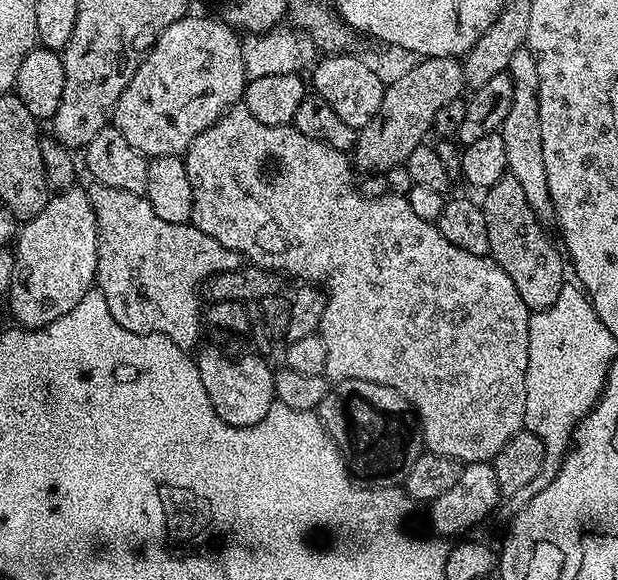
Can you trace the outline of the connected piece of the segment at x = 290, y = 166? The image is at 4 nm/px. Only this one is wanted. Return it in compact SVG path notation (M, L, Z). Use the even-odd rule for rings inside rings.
M236 104L236 105L234 105L234 106L232 106L232 107L231 107L231 109L230 109L230 110L227 110L227 111L225 111L225 112L224 112L224 114L223 114L223 115L222 115L222 116L220 116L220 118L219 118L219 119L217 119L217 121L215 121L215 123L213 123L213 125L211 125L211 126L210 126L210 127L209 127L209 128L205 128L205 132L201 132L201 136L197 136L197 140L193 140L193 144L189 144L189 148L188 148L188 149L187 149L187 152L186 152L186 155L185 155L185 161L186 161L186 163L187 163L187 171L188 171L188 172L189 172L189 184L193 184L193 212L192 212L192 213L191 213L191 220L190 220L190 225L192 225L192 226L196 226L196 227L197 227L197 228L201 228L201 232L205 232L205 236L213 236L213 240L217 240L217 241L218 241L218 242L219 242L219 243L220 243L220 244L221 244L221 245L222 245L222 246L224 246L224 248L225 248L225 249L227 249L227 250L232 250L232 251L233 251L233 252L237 252L237 253L238 253L238 254L239 254L239 255L241 255L241 256L242 256L242 258L243 258L243 259L244 259L244 260L246 260L246 261L247 261L247 262L248 262L248 263L250 263L250 265L253 265L253 266L258 266L258 267L259 267L259 269L260 269L260 270L273 270L273 271L276 271L276 272L282 272L282 273L283 273L283 274L284 274L284 275L286 275L286 274L285 274L285 273L287 273L287 274L292 274L292 276L293 276L293 277L295 277L295 278L303 278L303 279L299 279L299 280L319 280L319 279L315 279L315 278L323 278L323 277L325 277L325 276L326 276L326 274L331 274L331 273L333 273L333 272L334 272L334 270L335 270L335 261L337 261L337 260L338 260L338 258L339 258L339 253L341 253L341 252L342 252L342 250L343 250L343 246L342 246L342 244L341 244L341 243L339 243L339 233L341 233L341 232L342 232L342 230L347 230L347 229L349 229L349 228L350 228L350 226L351 226L351 225L353 225L353 224L354 224L354 222L359 222L359 275L355 275L355 274L331 274L331 275L329 275L329 276L328 276L328 278L327 278L327 286L328 286L328 287L327 287L327 286L326 286L326 289L327 289L327 291L326 291L326 296L327 296L327 303L326 303L326 304L325 304L325 312L324 312L324 313L323 313L323 315L322 315L322 316L321 316L321 324L320 324L320 325L319 325L319 333L318 333L318 335L319 335L319 337L320 337L320 338L322 338L322 340L323 340L323 343L324 343L324 344L325 344L325 368L324 368L324 369L323 369L323 374L324 374L324 375L326 375L326 377L327 377L327 378L328 378L328 379L331 379L331 380L334 380L334 381L335 381L335 382L344 382L344 381L345 381L345 380L369 380L369 381L370 381L370 382L376 382L376 383L377 383L377 384L385 384L385 385L386 385L386 386L388 386L388 387L389 387L389 388L393 388L393 389L394 389L394 390L396 390L396 391L397 391L397 392L401 392L401 396L405 396L405 397L406 397L406 398L407 398L407 399L408 399L408 400L409 400L409 404L410 404L410 405L411 405L411 406L412 406L412 408L413 408L413 409L415 409L415 415L416 415L416 416L418 416L418 417L419 417L419 428L420 428L420 430L422 430L422 432L423 432L423 445L424 445L424 447L426 447L426 449L427 449L427 450L428 450L428 451L430 451L430 453L433 453L433 454L436 454L436 455L437 455L437 456L445 456L445 457L446 457L446 458L451 458L451 459L453 459L453 460L454 460L454 462L458 462L458 463L460 463L460 464L466 464L466 463L469 463L469 462L491 462L491 461L492 461L492 460L493 460L493 459L495 459L495 457L496 457L496 456L497 456L497 452L501 452L501 448L505 448L505 444L509 444L509 440L513 440L513 436L514 436L514 435L515 435L515 434L518 434L518 433L519 433L519 431L520 431L520 430L522 430L522 429L524 429L524 425L523 425L523 421L524 421L524 420L525 420L525 384L524 384L524 383L523 383L523 381L524 381L524 380L525 380L525 376L526 376L526 375L527 375L527 369L528 369L528 368L529 368L529 320L530 320L530 319L531 319L531 314L530 314L530 313L529 313L529 311L528 311L528 308L527 308L527 305L526 305L526 304L525 304L525 300L521 300L521 292L517 292L517 288L516 288L516 286L514 286L514 285L513 285L513 280L509 280L509 276L508 276L508 275L507 275L507 274L506 274L506 273L505 273L505 272L504 272L504 271L503 271L503 269L502 269L502 268L500 268L500 266L498 266L498 265L497 265L497 263L495 263L495 259L494 259L494 258L492 258L492 257L490 257L490 256L473 256L473 252L465 252L465 251L464 251L464 250L462 250L462 249L461 249L461 248L457 248L457 247L456 247L456 246L454 246L454 245L453 245L453 244L449 244L449 240L445 240L445 236L441 236L441 235L440 235L440 234L439 234L439 227L438 227L438 225L437 225L437 224L436 224L436 223L432 223L432 222L429 222L429 221L425 221L425 220L420 220L420 219L418 219L418 215L415 215L415 213L414 213L414 211L413 211L413 208L412 208L412 207L410 207L410 205L409 205L409 202L408 202L408 200L407 200L407 197L406 197L406 195L399 195L399 194L392 194L392 193L390 193L390 192L389 192L389 193L388 193L388 194L386 194L386 195L385 195L385 196L381 196L381 197L367 197L367 196L359 196L359 191L358 191L358 189L357 189L357 182L356 182L356 179L355 179L355 178L354 178L354 177L353 177L353 178L352 178L352 179L351 179L351 174L352 174L352 175L353 175L353 162L352 162L352 159L351 159L351 158L350 158L350 157L348 157L348 155L347 155L347 154L346 154L346 153L344 153L344 151L341 151L341 150L338 150L338 149L337 149L337 148L329 148L329 144L321 144L321 140L309 140L309 136L305 136L305 135L304 135L304 134L303 134L303 133L302 133L302 132L301 132L301 131L299 131L299 130L297 130L297 129L295 129L295 127L294 127L294 125L290 125L290 126L266 126L266 125L265 125L265 124L261 124L261 120L256 120L256 118L255 118L255 117L253 117L253 115L252 115L252 114L251 114L251 113L250 113L250 112L249 112L249 108L245 108L245 107L244 107L244 106L243 106L243 105L242 105L242 104Z

